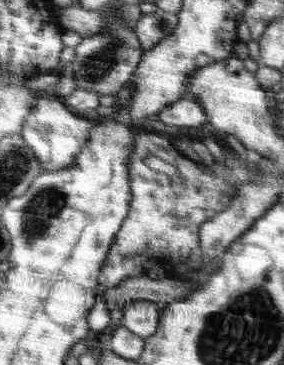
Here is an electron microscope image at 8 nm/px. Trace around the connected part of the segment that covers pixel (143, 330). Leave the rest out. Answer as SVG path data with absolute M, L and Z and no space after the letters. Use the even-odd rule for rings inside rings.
M136 300L123 308L123 313L124 317L119 326L126 327L135 335L144 338L156 332L161 318L158 305L151 301Z

